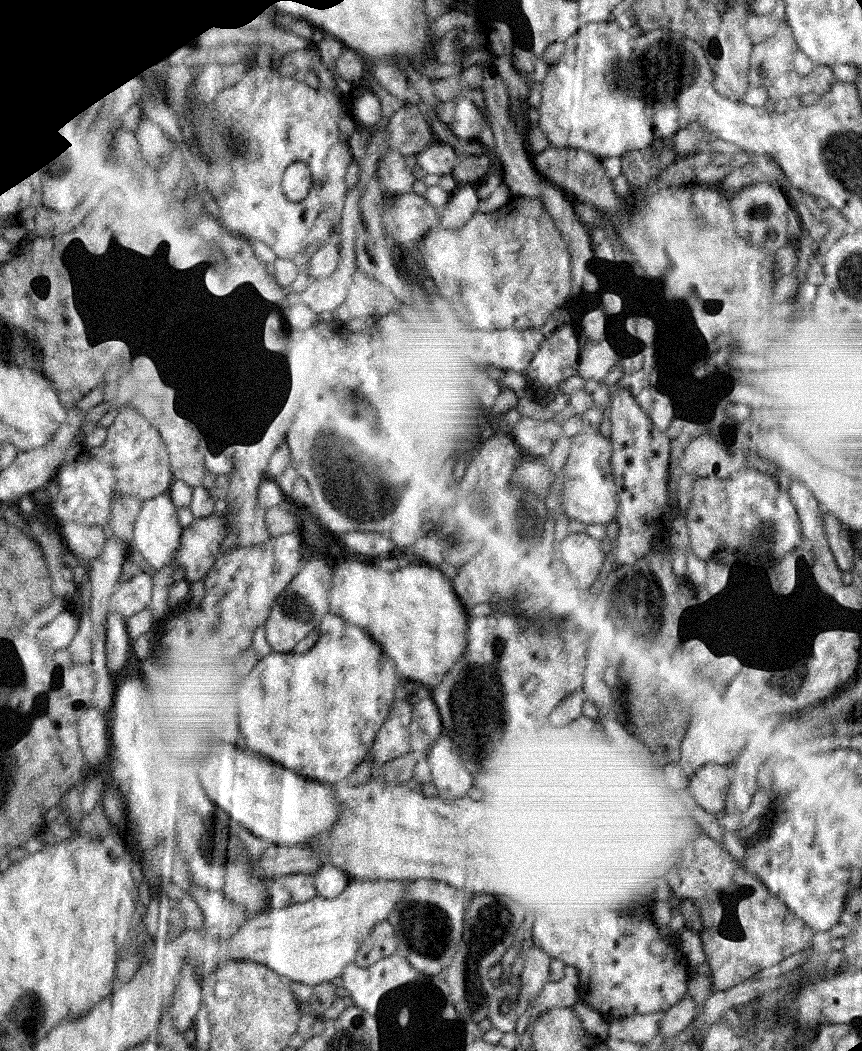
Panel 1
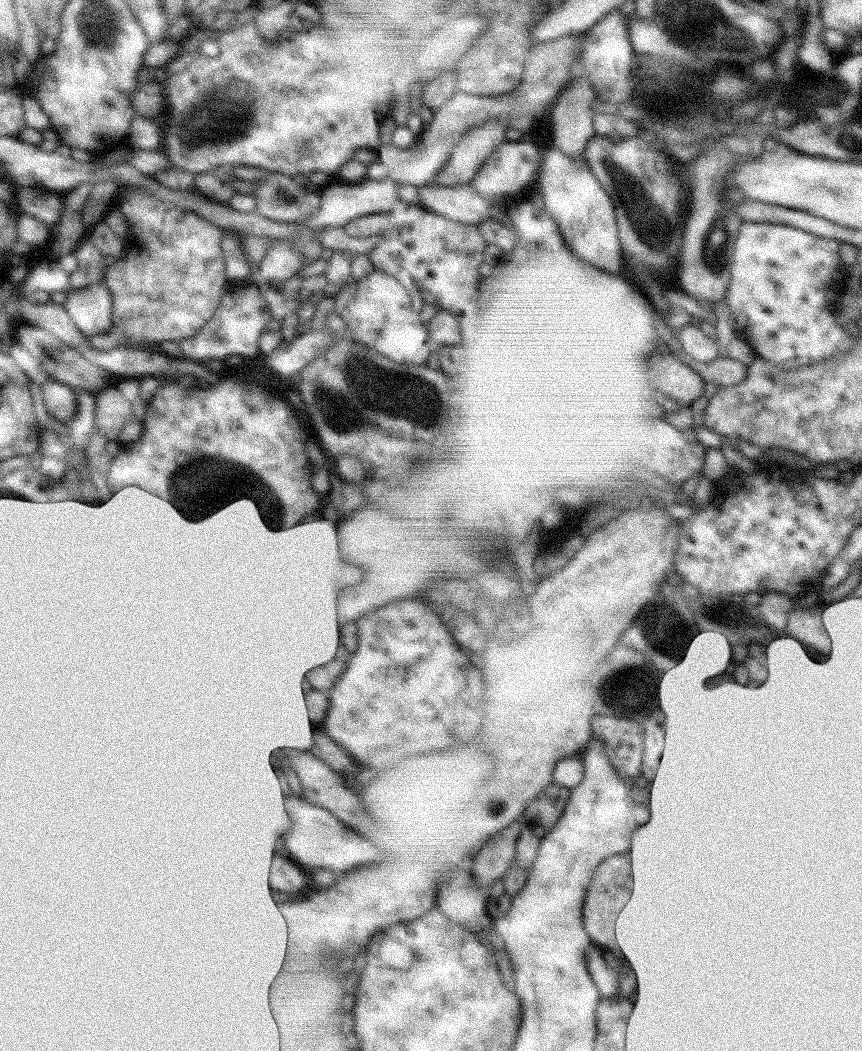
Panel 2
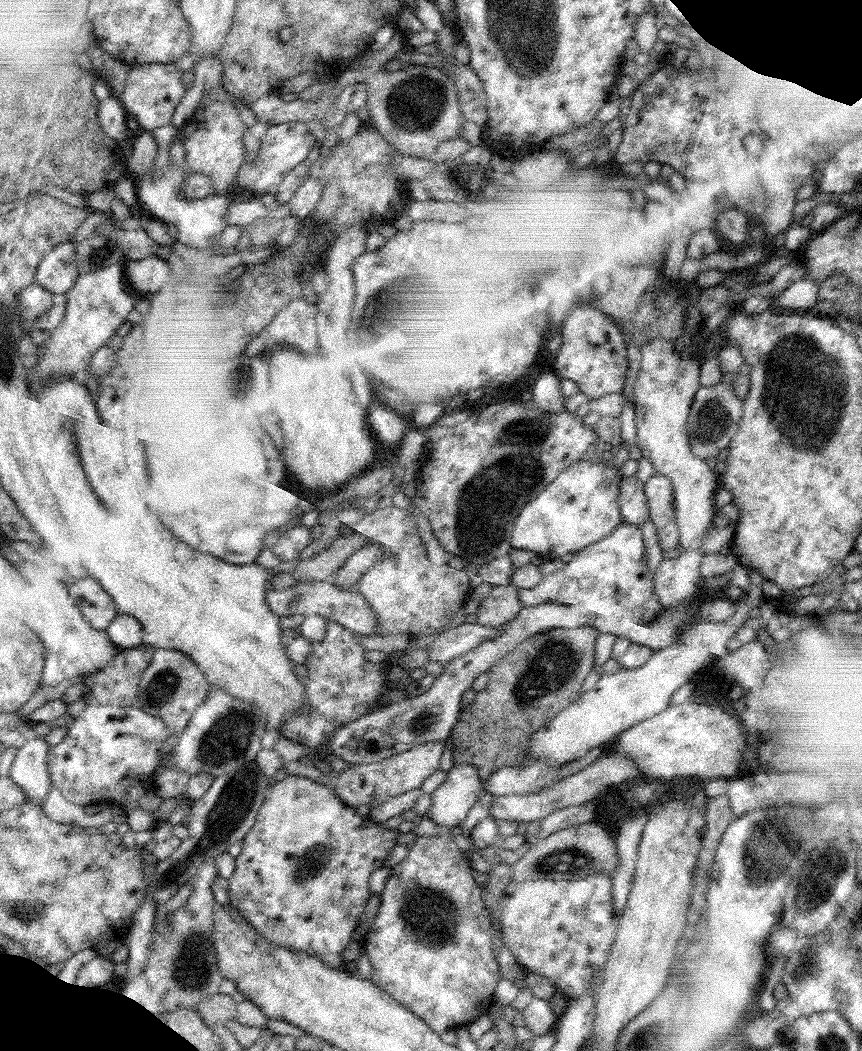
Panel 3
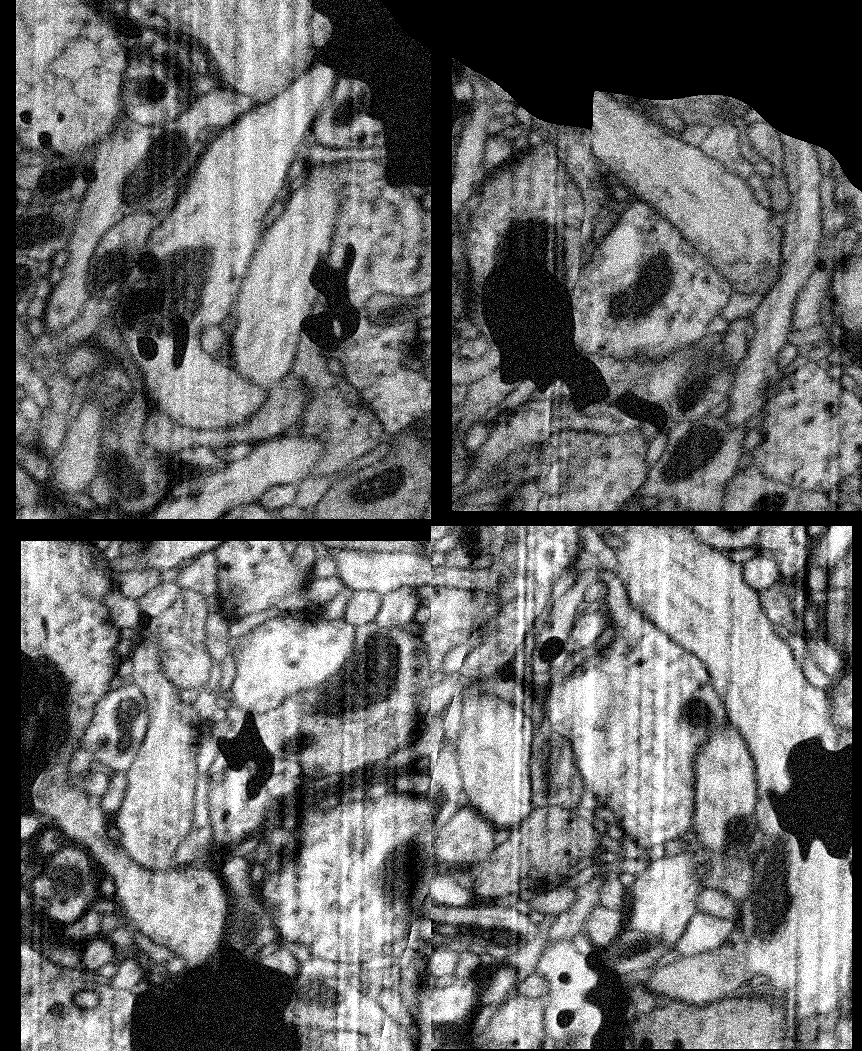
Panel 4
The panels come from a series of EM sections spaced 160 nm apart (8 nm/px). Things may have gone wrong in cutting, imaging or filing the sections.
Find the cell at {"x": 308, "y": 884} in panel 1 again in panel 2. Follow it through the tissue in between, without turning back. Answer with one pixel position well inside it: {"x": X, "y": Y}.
{"x": 542, "y": 815}

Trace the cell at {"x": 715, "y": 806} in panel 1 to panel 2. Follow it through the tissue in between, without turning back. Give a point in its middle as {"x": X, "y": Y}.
{"x": 667, "y": 373}

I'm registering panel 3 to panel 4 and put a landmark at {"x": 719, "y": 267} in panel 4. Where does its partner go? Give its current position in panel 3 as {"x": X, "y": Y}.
{"x": 244, "y": 908}

